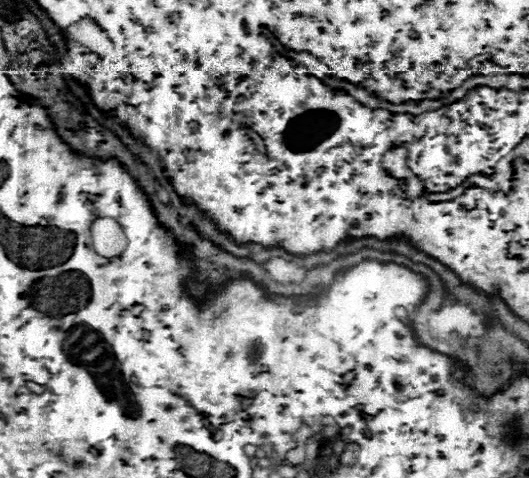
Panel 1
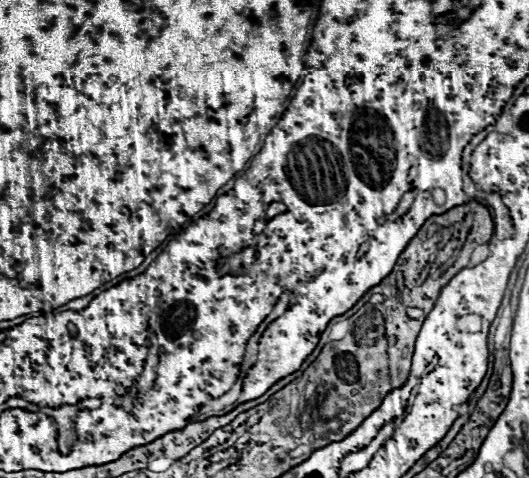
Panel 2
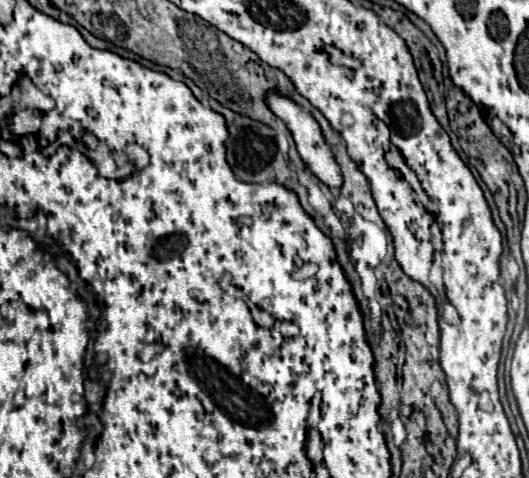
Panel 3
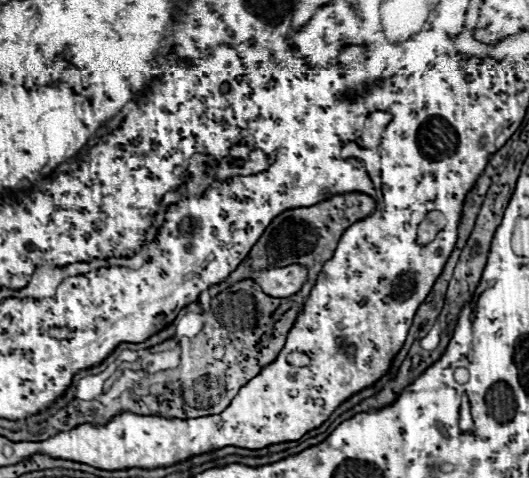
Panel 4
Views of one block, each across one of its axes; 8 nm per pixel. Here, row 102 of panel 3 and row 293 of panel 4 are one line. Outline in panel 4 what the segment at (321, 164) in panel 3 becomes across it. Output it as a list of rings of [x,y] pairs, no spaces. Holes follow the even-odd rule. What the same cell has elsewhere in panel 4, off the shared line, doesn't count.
[[[290,264],[284,268],[266,268],[254,278],[254,282],[270,296],[292,296],[304,286],[306,278],[306,266]]]

